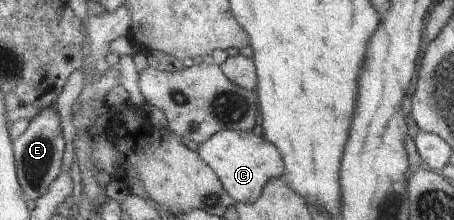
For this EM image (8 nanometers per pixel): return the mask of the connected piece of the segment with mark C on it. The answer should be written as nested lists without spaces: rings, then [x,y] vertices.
[[[252,130],[219,131],[198,146],[197,154],[214,170],[230,197],[245,204],[254,203],[262,195],[266,182],[281,178],[285,172],[282,156],[276,146],[263,135],[255,135]]]

